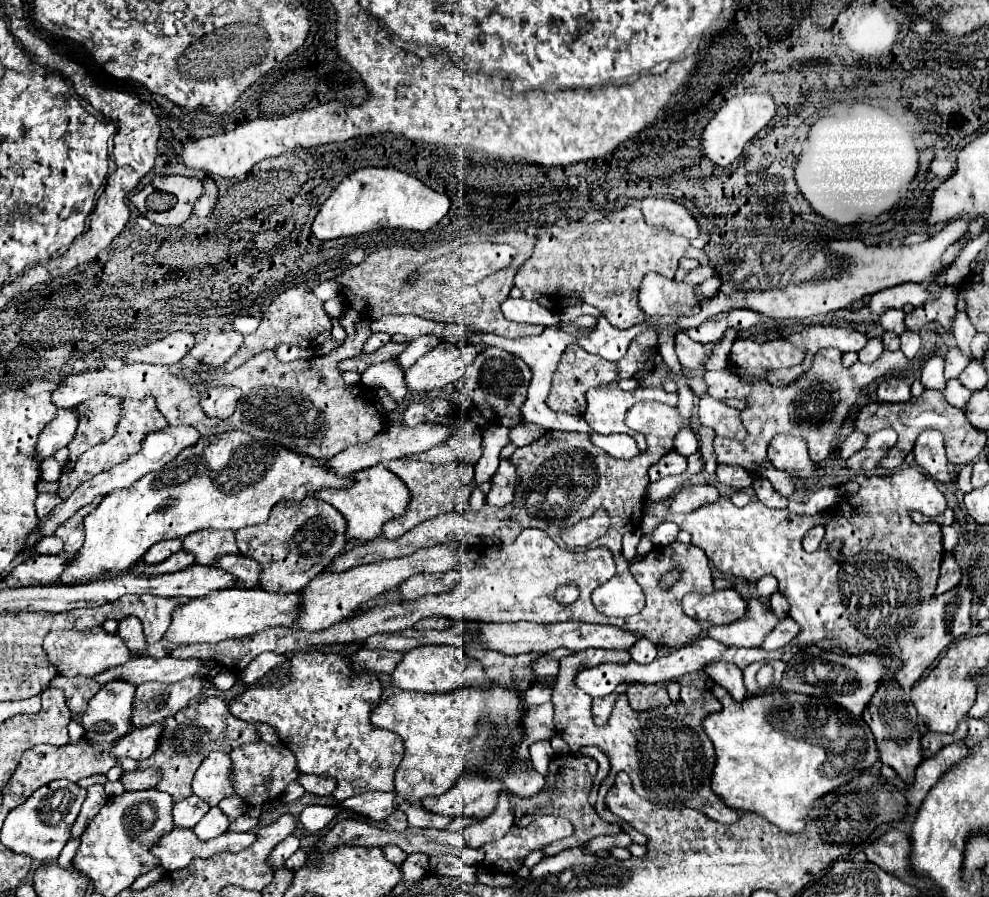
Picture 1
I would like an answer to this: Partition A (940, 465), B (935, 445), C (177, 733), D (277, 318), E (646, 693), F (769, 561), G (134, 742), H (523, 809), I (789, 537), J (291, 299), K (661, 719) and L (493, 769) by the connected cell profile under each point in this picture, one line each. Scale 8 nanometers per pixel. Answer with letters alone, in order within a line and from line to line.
A B
C
D J
E
F I
G
H
K
L

